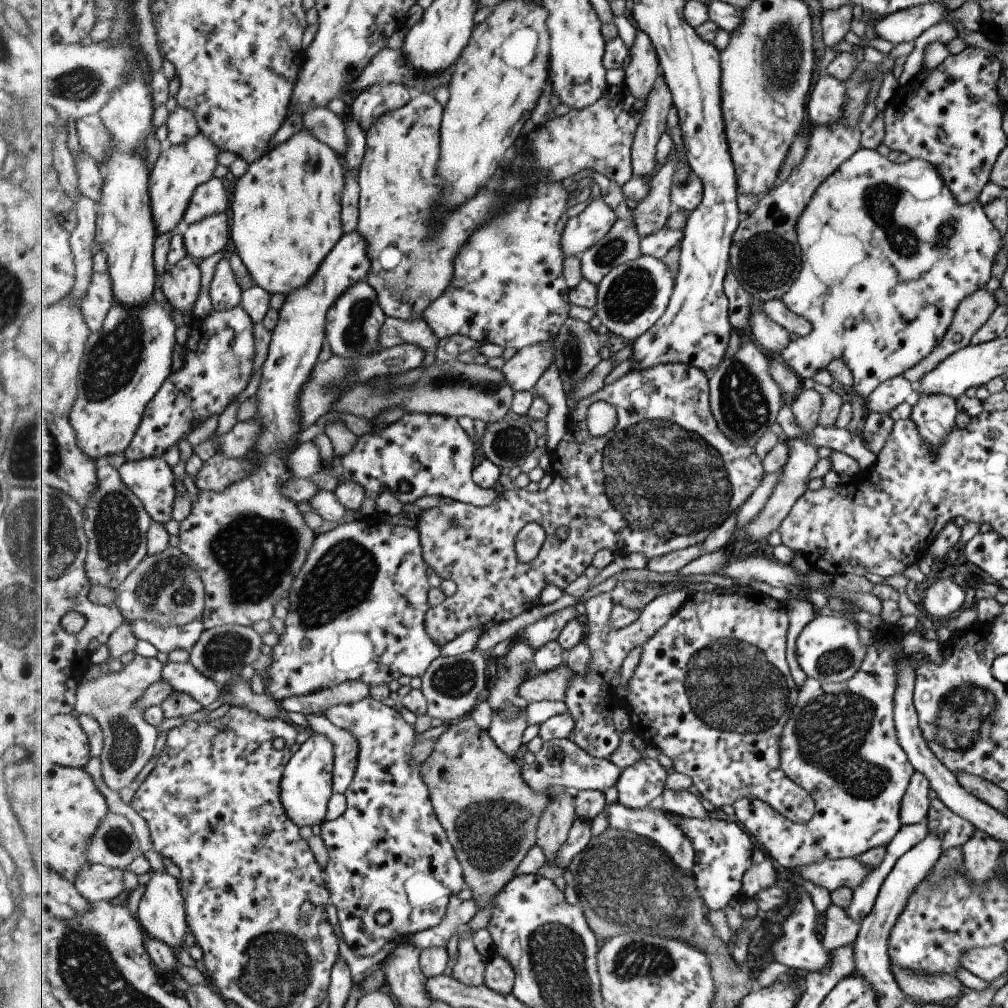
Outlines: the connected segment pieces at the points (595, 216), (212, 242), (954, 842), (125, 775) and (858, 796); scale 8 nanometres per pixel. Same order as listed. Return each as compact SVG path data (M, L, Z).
M596 193L593 197L590 205L567 223L562 240L566 258L580 257L588 248L605 238L617 222L617 214L601 195Z
M226 212L214 214L191 226L183 226L185 246L197 264L221 252L229 244L229 216Z
M939 799L929 801L929 810L926 814L927 833L935 834L941 842L941 850L963 846L973 831L973 824L969 824L951 812Z
M134 654L130 657L130 663L125 664L121 671L106 672L103 676L78 686L74 714L78 717L91 715L100 722L104 734L102 778L106 786L115 792L130 786L157 750L159 732L156 726L151 726L145 720L145 710L137 708L135 704L143 698L151 684L163 679L163 668L164 663L156 657Z
M888 636L876 638L867 646L867 652L857 673L849 681L841 683L819 682L805 677L799 687L799 698L793 716L783 733L783 770L805 790L815 794L815 818L806 823L796 823L767 802L758 798L742 798L733 804L736 818L747 832L766 848L773 859L785 869L807 866L811 862L826 859L856 857L870 848L885 848L893 835L901 828L898 808L914 772L903 748L897 742L893 724L893 695L895 694L895 656Z

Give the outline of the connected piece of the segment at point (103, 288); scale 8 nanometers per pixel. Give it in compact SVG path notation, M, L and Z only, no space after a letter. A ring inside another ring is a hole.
M94 272L87 296L80 303L86 316L87 326L92 332L99 334L99 330L103 330L105 319L116 302L110 273Z

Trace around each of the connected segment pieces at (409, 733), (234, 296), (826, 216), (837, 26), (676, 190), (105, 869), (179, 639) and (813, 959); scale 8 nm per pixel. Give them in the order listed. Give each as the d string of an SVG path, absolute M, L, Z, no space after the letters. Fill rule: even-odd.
M369 695L365 700L356 702L355 704L339 704L339 706L331 706L327 708L323 715L327 716L333 722L335 726L343 728L343 730L351 731L351 734L355 734L355 738L359 742L359 764L358 772L355 773L354 784L347 790L345 796L347 796L347 810L343 816L340 816L334 821L325 821L321 826L321 835L325 841L325 846L329 851L329 864L325 870L325 879L327 888L330 890L329 903L332 903L337 910L338 920L341 926L342 935L347 945L350 946L352 952L356 956L375 956L379 954L389 942L393 943L393 940L397 938L404 938L410 934L417 934L418 932L435 928L443 922L443 918L447 916L448 906L450 905L451 897L459 895L461 890L465 888L466 874L463 870L461 859L458 857L458 851L451 844L449 835L439 821L438 813L435 808L434 802L431 800L430 787L427 786L425 779L423 778L422 766L416 765L411 760L411 752L417 744L417 732L413 728L412 724L409 724L403 716L394 708L379 702L379 699L373 698ZM379 910L389 910L393 914L393 920L391 924L387 926L379 926L377 922L377 912Z
M221 259L216 266L210 288L214 310L237 308L243 302L243 291L237 282L231 260Z
M859 149L857 153L838 166L833 176L827 177L827 182L823 182L823 186L819 186L819 194L811 198L811 206L807 206L807 210L803 210L803 218L799 218L798 239L799 246L803 246L803 262L800 262L799 278L793 283L783 300L795 314L807 319L813 328L807 336L799 337L791 342L783 352L780 352L780 356L795 370L801 380L811 378L821 368L825 369L830 361L841 359L851 373L851 387L863 399L866 399L881 382L902 375L905 370L921 362L941 342L959 302L976 290L983 289L989 280L995 254L1001 250L1001 243L1003 243L1001 234L987 220L979 203L959 204L955 202L955 198L943 184L936 168L933 168L929 162L910 159L905 163L895 164L887 157L879 155L875 149ZM943 226L951 226L949 238L941 236Z
M843 4L833 10L822 11L820 16L822 40L826 49L843 40L851 24L851 4Z
M688 162L680 164L673 176L671 198L673 198L673 206L684 211L687 215L697 210L703 202L703 181Z
M91 863L75 878L77 890L91 903L115 900L125 890L125 870Z
M136 620L131 623L138 639L151 642L155 648L166 654L169 654L171 650L177 650L177 648L189 652L199 642L206 629L202 620L194 620L187 626L168 627L146 620Z
M796 886L793 893L798 892L799 898L793 906L793 912L787 916L782 923L781 937L773 943L771 951L775 961L788 966L791 971L796 973L817 972L827 968L829 962L829 953L821 947L819 940L819 929L817 929L817 911L815 910L811 898L807 892L803 891L800 886Z

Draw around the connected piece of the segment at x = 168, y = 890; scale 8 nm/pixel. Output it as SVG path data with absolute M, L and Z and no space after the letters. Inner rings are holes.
M154 872L146 884L146 890L140 900L137 918L141 927L151 938L165 942L172 949L178 950L184 942L190 942L190 926L187 918L186 897L179 888L177 879L165 872Z

